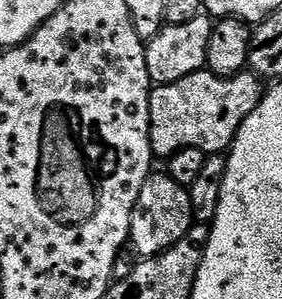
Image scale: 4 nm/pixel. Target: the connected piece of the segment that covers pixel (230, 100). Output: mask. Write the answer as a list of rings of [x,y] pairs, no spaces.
[[[206,70],[194,72],[181,82],[160,84],[151,93],[151,151],[156,157],[169,158],[177,150],[200,148],[208,154],[223,154],[235,141],[237,130],[263,101],[264,85],[250,70],[236,76],[214,76]]]

